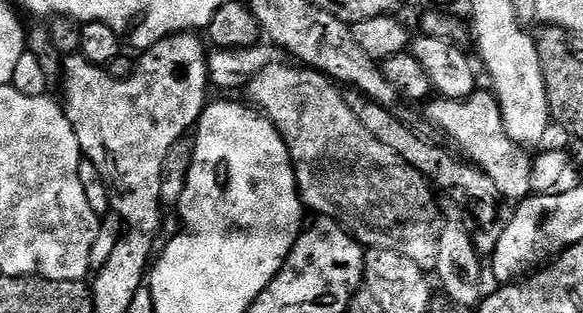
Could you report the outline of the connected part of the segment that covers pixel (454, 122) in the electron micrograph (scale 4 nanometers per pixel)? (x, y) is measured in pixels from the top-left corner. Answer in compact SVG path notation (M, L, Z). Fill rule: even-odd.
M477 91L457 101L432 99L427 102L426 108L429 123L437 125L453 141L453 146L460 147L459 152L467 160L494 179L505 201L519 203L532 193L533 158L528 157L529 150L525 146L514 143L514 139L506 135L506 123L502 123L502 111L495 93Z

